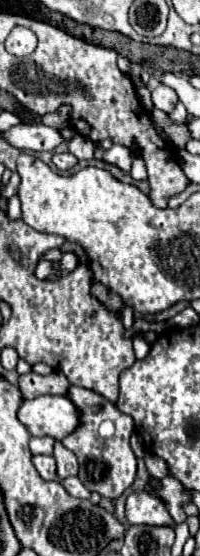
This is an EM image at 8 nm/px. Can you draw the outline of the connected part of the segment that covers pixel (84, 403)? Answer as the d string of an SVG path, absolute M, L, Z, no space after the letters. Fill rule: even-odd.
M71 386L69 388L69 398L77 404L77 408L81 410L81 428L77 428L77 432L65 436L63 446L69 448L81 468L79 468L79 480L83 482L83 486L91 492L99 492L101 496L115 500L119 498L127 488L131 488L135 474L137 474L137 458L129 446L129 438L135 434L135 426L133 426L133 418L119 412L117 406L101 406L97 410L99 420L111 420L115 424L115 434L111 438L101 438L99 436L99 424L101 422L91 422L91 392L85 388L77 388Z

